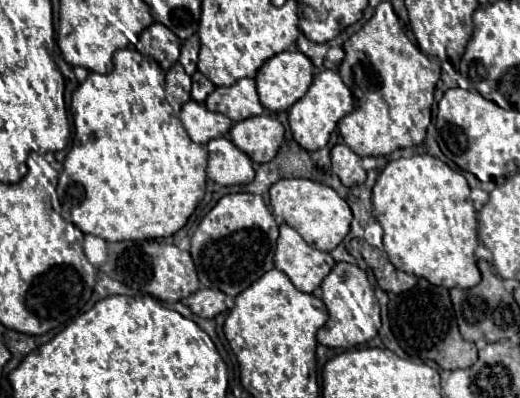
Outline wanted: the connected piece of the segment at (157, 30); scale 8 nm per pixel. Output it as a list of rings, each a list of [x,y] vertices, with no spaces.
[[[152,23],[148,29],[140,33],[136,49],[144,57],[152,57],[166,71],[170,69],[180,56],[180,39],[164,25]]]

